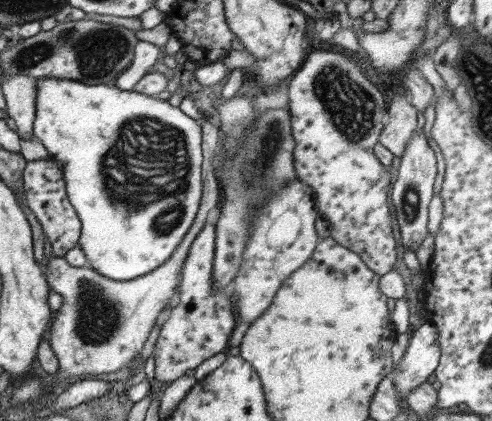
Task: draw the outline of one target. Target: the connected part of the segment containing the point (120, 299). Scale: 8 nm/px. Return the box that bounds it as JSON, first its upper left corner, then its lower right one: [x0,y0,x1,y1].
[45,94,218,386]

